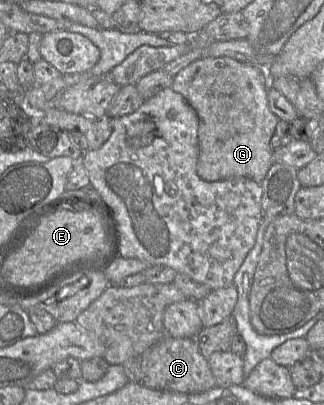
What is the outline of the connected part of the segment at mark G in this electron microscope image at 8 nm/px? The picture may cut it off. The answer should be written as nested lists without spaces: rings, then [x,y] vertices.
[[[204,57],[177,73],[171,89],[185,98],[198,117],[198,176],[208,182],[248,177],[260,183],[273,163],[270,140],[280,120],[268,105],[267,71],[230,57]]]

